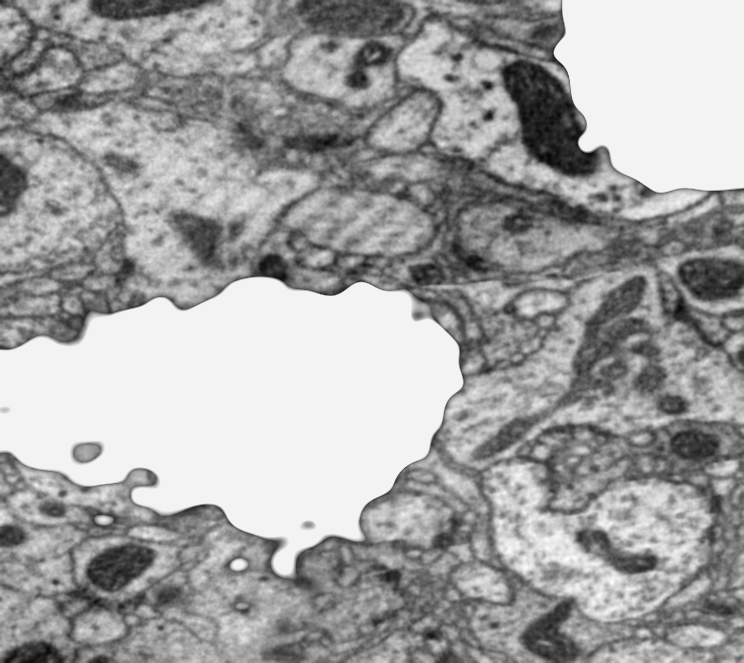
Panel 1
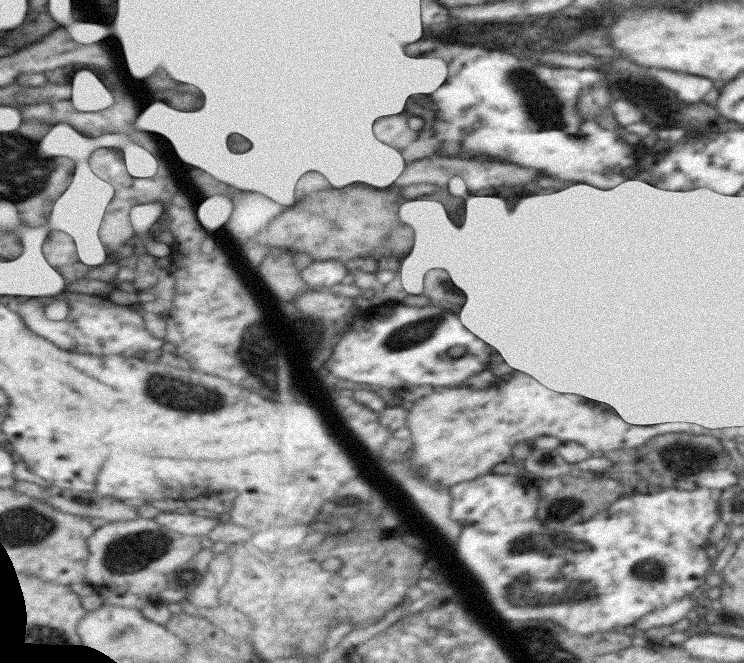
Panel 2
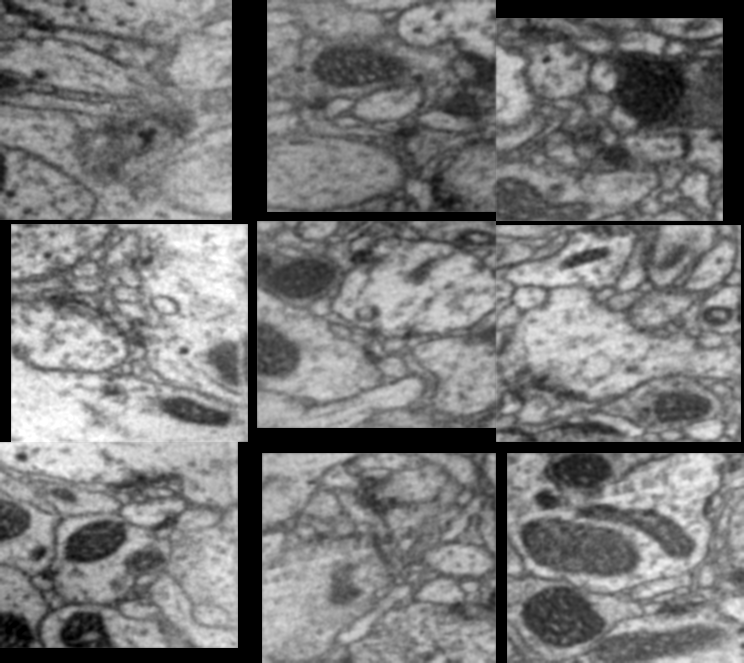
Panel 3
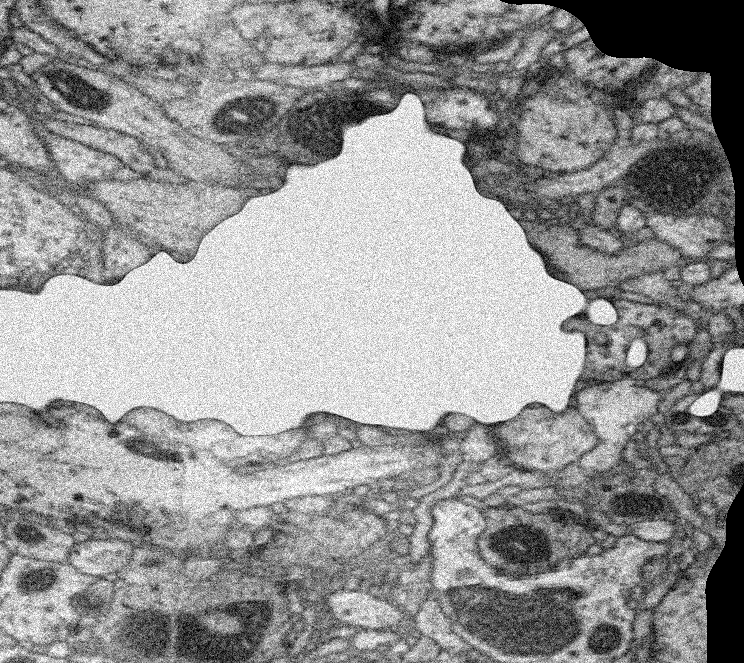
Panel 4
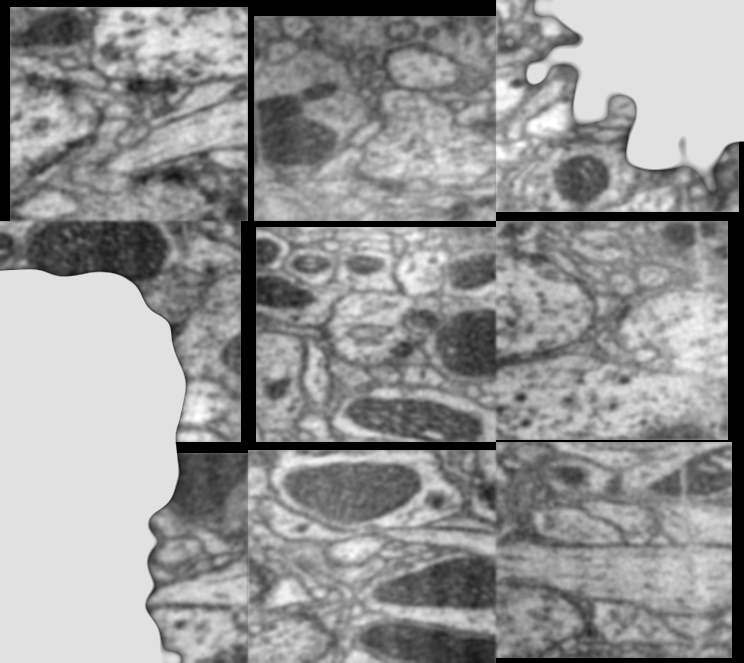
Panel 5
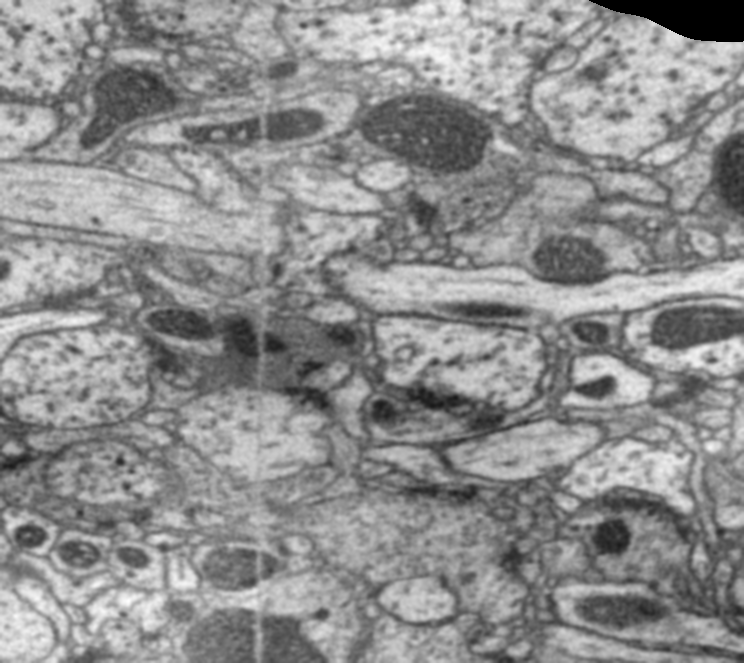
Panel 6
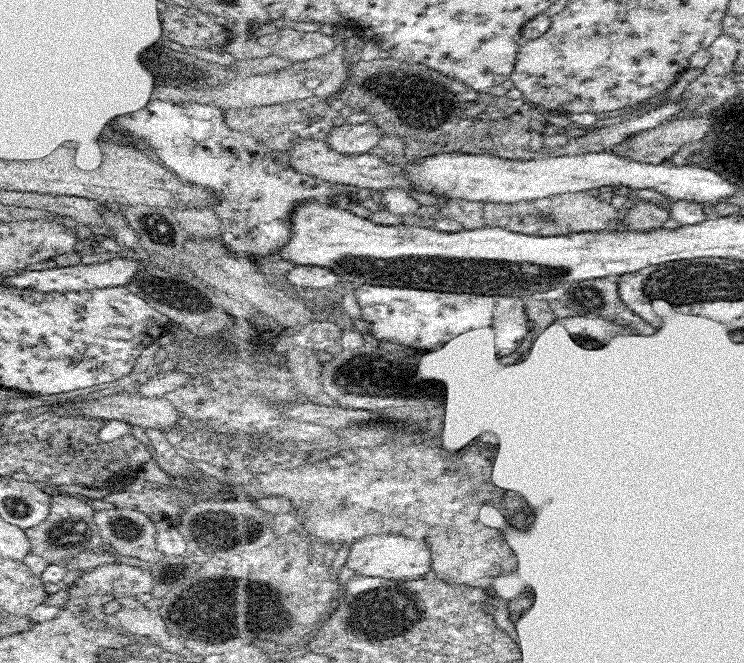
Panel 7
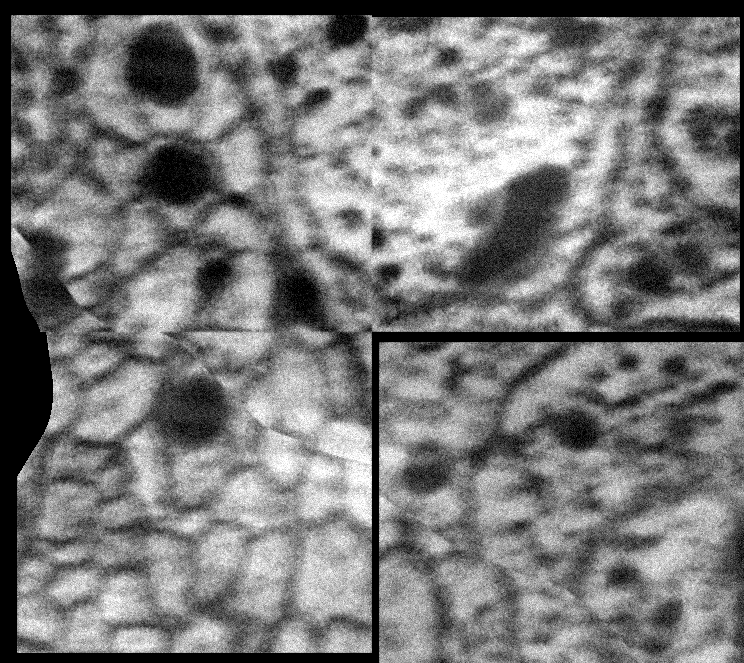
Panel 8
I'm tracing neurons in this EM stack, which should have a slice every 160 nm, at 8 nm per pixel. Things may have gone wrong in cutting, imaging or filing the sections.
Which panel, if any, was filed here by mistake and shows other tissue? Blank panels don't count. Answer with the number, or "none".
8

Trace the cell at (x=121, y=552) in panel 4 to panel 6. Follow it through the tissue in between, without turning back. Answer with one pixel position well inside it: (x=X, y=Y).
(x=180, y=574)

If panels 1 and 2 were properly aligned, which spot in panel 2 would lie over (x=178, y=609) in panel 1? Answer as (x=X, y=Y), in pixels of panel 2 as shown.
(x=198, y=598)

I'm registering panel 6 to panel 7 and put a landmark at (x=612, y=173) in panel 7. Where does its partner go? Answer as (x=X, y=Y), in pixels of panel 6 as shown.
(x=633, y=211)

